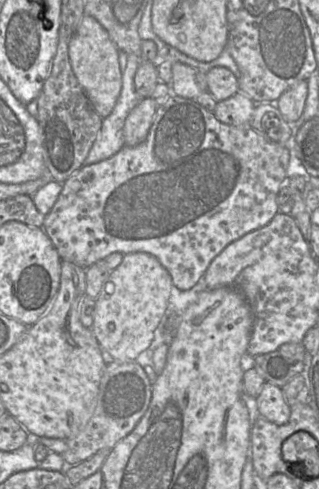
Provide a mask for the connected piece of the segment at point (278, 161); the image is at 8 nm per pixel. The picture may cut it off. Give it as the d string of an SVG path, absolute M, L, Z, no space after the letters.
M171 94L160 102L153 124L146 139L136 146L124 146L114 156L91 165L84 165L72 174L63 185L62 191L52 207L45 215L42 229L52 241L62 261L88 268L98 261L103 261L112 253L143 252L158 259L171 276L174 287L187 291L203 280L205 272L212 260L230 243L244 235L267 225L276 214L279 204L277 197L280 188L288 180L287 168L291 152L287 145L273 142L264 137L251 126L233 126L219 121L213 112L205 109L194 99Z

